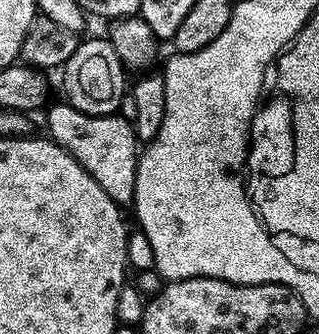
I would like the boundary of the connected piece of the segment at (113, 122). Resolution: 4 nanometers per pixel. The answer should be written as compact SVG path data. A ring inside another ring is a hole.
M60 100L57 106L49 105L48 130L53 142L59 144L63 150L70 152L98 184L102 184L102 192L110 196L118 204L131 203L134 196L134 180L136 179L136 163L138 161L138 143L136 132L131 121L115 114L87 114L78 112L78 108Z

